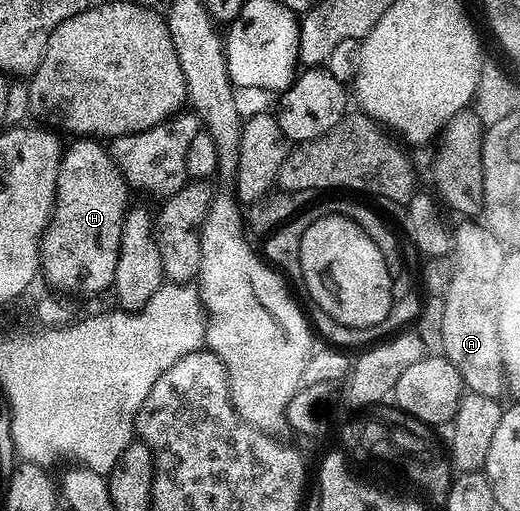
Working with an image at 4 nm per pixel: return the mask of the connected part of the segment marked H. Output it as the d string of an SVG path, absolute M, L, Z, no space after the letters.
M79 137L71 141L71 144L66 144L63 157L59 160L55 210L52 211L51 220L43 230L43 239L39 242L39 266L42 278L47 278L55 286L52 288L56 292L80 291L83 295L95 295L106 287L108 290L114 284L123 217L129 207L127 194L129 194L127 182L111 160L110 150L98 138Z

